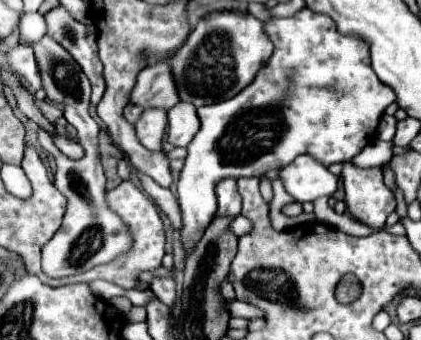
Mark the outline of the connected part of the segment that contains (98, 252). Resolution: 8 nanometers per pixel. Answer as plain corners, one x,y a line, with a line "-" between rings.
60,102
64,104
64,118
78,130
80,136
80,144
84,144
84,158
82,160
68,160
64,154
59,152
54,146
52,138
43,129
38,131
38,140
42,144
42,148
54,154
56,164
56,174
54,174
54,186
68,198
68,210
64,214
62,226
58,228
58,232
54,234
54,238
42,248
42,268
50,278
64,278
64,276
74,276
74,274
82,274
86,270
90,270
92,266
98,264
106,264
108,260
114,260
120,252
128,250
128,244
132,244
132,236
128,236
128,232
124,232
124,224
120,224
120,218
108,208
104,206
104,194
106,194
106,178
102,172
102,164
100,164
100,154
98,154
98,124
94,122
94,118
88,114
88,106
90,102

